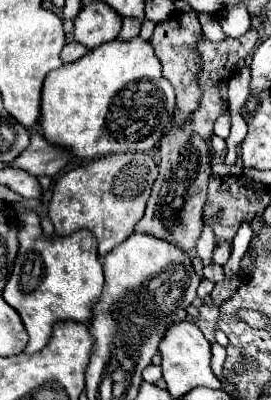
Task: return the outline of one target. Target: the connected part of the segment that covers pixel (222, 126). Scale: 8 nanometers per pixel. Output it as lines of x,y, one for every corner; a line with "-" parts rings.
229,114
219,116
217,122
215,122
215,134
219,138
227,138
229,136
229,130
231,130
231,116

